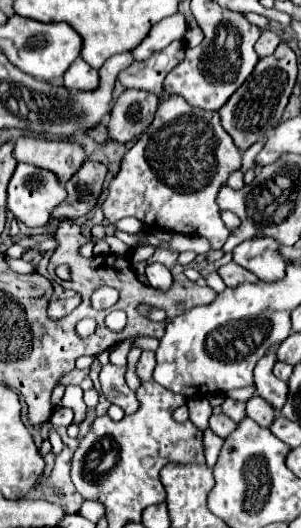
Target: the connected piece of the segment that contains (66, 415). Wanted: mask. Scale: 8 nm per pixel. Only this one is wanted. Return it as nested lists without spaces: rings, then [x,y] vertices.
[[[61,408],[51,418],[51,424],[55,428],[67,428],[71,422],[73,422],[73,410],[71,408]]]

